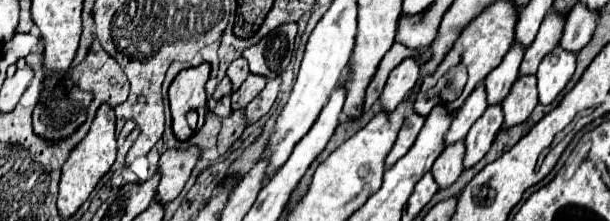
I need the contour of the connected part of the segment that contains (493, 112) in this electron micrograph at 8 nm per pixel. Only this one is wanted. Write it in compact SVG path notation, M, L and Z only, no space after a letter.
M499 105L489 107L469 129L465 137L465 155L463 155L463 169L471 169L477 165L485 153L489 151L491 143L495 141L497 131L501 129L503 123L503 113Z

